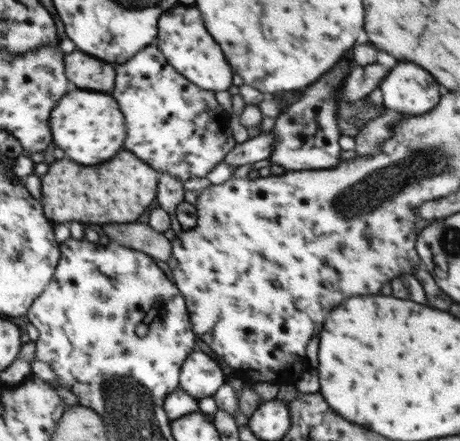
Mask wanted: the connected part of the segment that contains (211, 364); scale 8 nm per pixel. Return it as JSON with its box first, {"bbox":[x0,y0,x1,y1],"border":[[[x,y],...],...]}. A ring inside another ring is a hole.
{"bbox":[179,347,226,401],"border":[[[196,347],[180,369],[179,387],[198,401],[214,396],[226,377],[219,362]]]}

